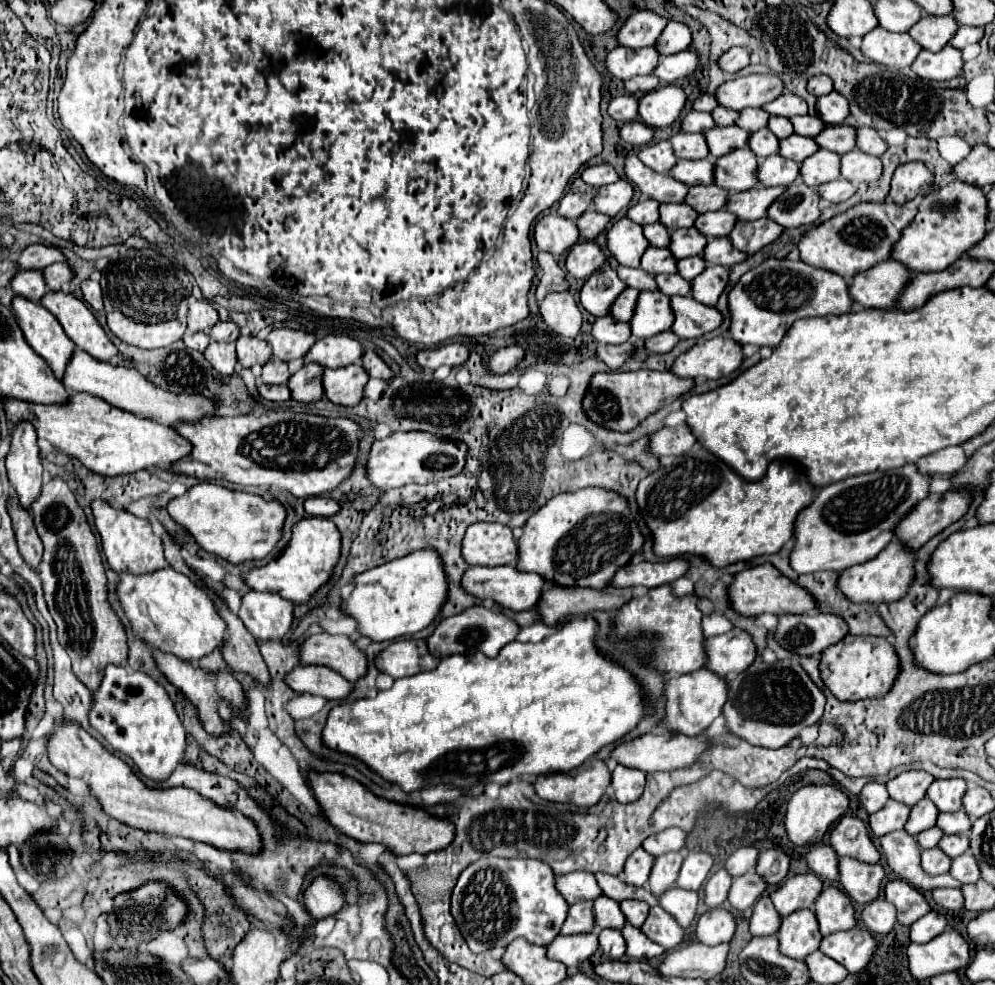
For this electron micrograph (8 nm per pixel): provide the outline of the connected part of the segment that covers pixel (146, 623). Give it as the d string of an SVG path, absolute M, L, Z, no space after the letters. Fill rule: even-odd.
M172 568L144 576L120 574L118 596L134 634L148 646L170 652L180 660L202 660L214 650L220 650L228 638L226 622L206 590Z

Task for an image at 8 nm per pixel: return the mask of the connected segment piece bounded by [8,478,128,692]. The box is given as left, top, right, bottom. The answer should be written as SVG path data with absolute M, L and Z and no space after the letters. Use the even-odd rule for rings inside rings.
M48 478L44 482L42 494L36 498L34 506L30 506L34 522L30 510L22 510L22 506L14 502L14 494L10 494L8 502L18 550L30 566L38 566L40 580L44 586L44 598L58 626L58 642L72 658L74 674L86 684L90 692L94 692L102 680L106 664L126 662L128 646L124 626L108 602L104 564L96 546L96 538L86 522L86 514L78 506L74 494L62 478ZM38 534L42 540L38 538Z

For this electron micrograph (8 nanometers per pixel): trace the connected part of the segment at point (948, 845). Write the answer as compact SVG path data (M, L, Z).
M946 834L942 838L942 842L938 844L938 848L942 848L950 858L956 858L970 848L970 838L968 838L968 834L954 834L954 836Z

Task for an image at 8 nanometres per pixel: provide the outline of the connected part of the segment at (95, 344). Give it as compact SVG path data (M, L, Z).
M48 292L40 304L50 310L62 324L66 336L92 358L102 362L112 362L118 348L110 342L104 328L98 324L94 314L86 308L82 300L64 292Z

